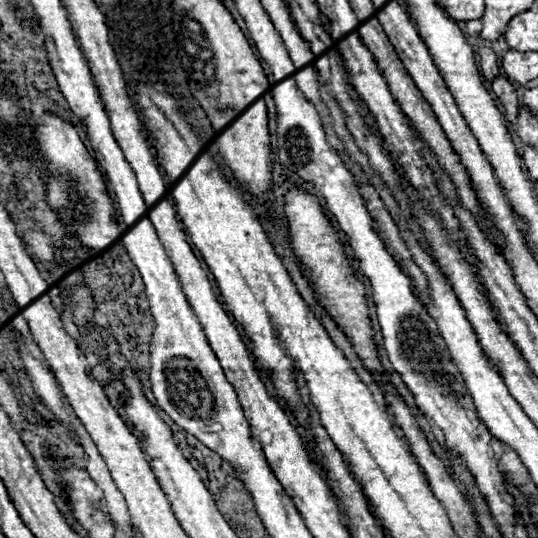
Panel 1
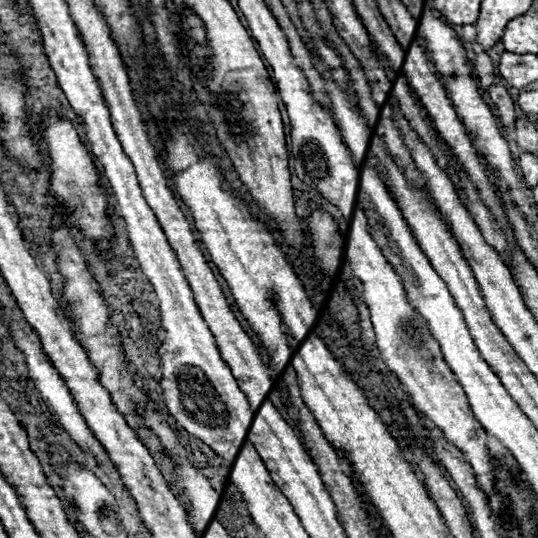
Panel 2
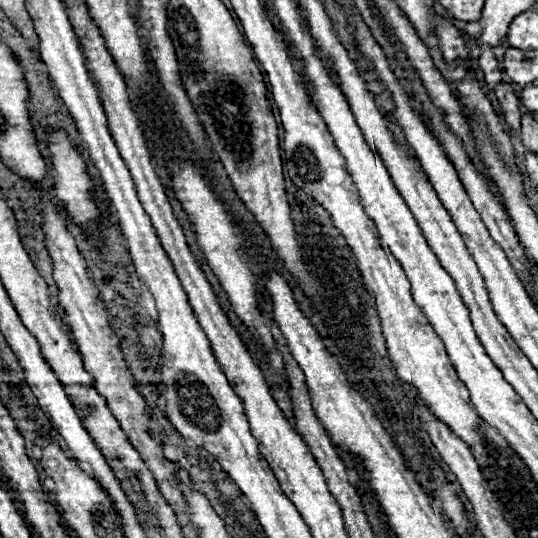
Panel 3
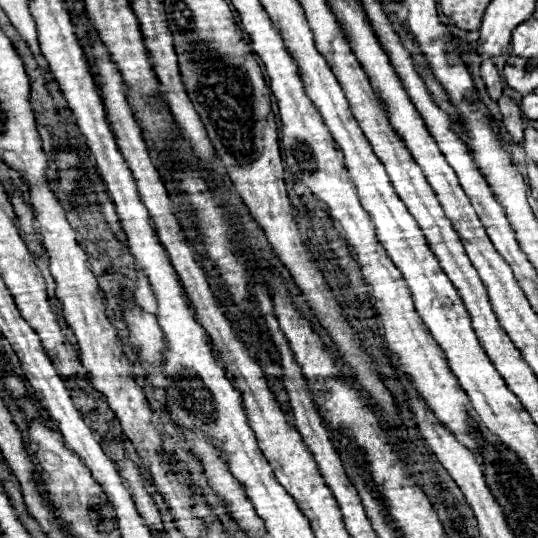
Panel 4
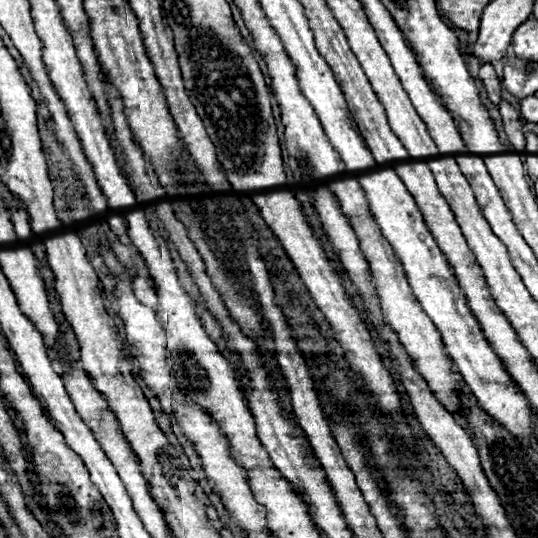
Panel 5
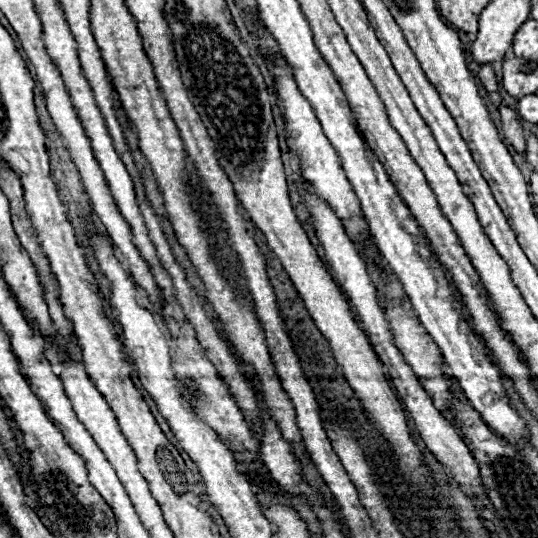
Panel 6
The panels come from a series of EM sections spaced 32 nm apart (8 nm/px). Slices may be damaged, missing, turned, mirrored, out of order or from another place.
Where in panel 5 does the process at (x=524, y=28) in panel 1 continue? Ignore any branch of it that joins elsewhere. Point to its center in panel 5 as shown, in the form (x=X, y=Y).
(x=533, y=41)

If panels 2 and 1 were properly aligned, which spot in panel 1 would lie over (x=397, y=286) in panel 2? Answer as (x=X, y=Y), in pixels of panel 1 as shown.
(x=403, y=285)

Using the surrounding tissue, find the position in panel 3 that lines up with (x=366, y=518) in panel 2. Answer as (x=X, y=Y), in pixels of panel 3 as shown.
(x=372, y=527)

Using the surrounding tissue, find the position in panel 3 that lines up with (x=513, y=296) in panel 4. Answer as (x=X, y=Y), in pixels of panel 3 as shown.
(x=511, y=289)

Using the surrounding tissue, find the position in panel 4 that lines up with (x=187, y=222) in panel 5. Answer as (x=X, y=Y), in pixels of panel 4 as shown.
(x=191, y=245)

